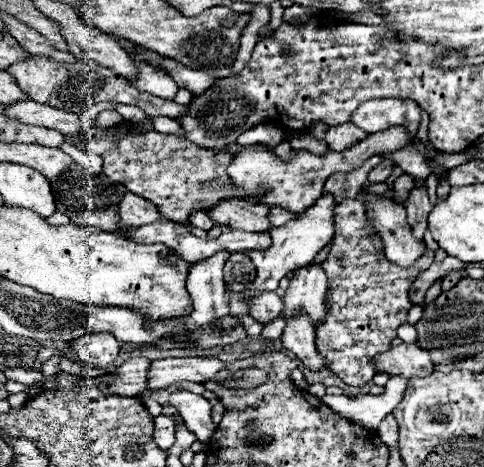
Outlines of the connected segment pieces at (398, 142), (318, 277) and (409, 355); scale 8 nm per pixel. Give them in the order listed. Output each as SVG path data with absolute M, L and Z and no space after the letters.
M396 126L396 128L388 128L382 132L374 132L368 138L364 138L362 142L354 144L352 148L344 150L344 152L328 152L326 156L314 156L306 150L298 150L294 152L290 162L282 162L268 146L238 146L232 144L230 150L236 154L232 164L228 166L228 174L234 180L234 184L238 188L242 188L244 192L260 192L260 188L266 188L268 192L264 192L262 196L258 196L264 204L268 206L282 206L288 208L296 214L304 212L304 208L308 208L308 204L314 204L318 200L318 196L322 194L324 182L330 174L334 172L350 172L358 166L362 166L370 156L374 154L384 154L384 152L396 152L402 146L406 146L406 142L410 140L410 136L406 134L404 128Z
M320 264L298 268L290 280L290 288L284 294L284 316L292 316L298 310L306 310L312 322L326 316L326 274Z
M400 344L382 352L374 360L376 372L386 372L390 376L400 374L404 378L412 376L428 376L434 372L430 356L426 350L418 348L416 344Z

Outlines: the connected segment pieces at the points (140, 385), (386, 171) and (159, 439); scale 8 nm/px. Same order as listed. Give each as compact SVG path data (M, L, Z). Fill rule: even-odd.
M130 358L112 372L104 372L104 384L110 388L110 392L118 396L138 396L148 386L148 368L150 362L146 358Z
M382 160L370 174L368 174L368 180L370 182L386 182L386 178L392 174L392 168L394 164L390 160Z
M166 414L154 416L154 442L162 450L170 450L174 444L174 420Z

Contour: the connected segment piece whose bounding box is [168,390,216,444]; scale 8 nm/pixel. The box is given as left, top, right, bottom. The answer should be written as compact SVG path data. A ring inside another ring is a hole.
M176 390L170 394L168 402L178 410L187 428L190 428L200 442L208 442L216 430L210 418L210 402L198 394L186 392L186 390Z

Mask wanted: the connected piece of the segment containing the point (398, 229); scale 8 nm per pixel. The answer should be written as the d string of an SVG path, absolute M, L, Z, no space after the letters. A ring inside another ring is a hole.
M362 192L364 204L368 208L366 216L368 222L378 230L382 242L384 242L384 252L386 258L402 268L410 268L420 256L426 252L424 240L416 238L412 234L410 224L406 222L406 212L404 206L382 198L382 196L372 196Z

